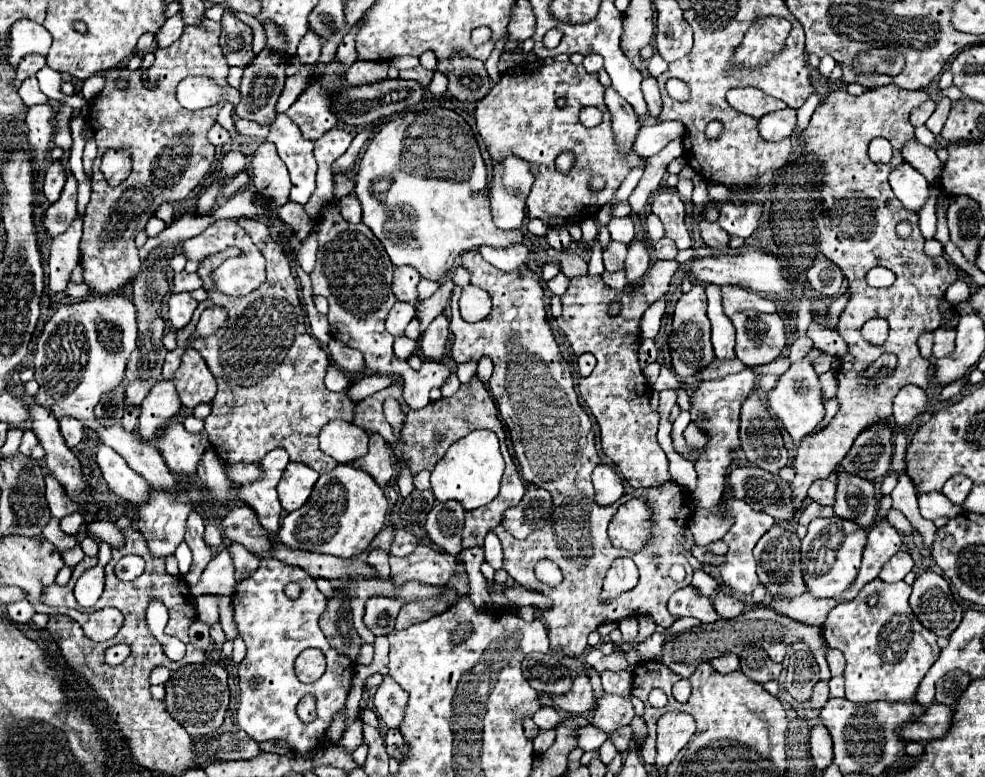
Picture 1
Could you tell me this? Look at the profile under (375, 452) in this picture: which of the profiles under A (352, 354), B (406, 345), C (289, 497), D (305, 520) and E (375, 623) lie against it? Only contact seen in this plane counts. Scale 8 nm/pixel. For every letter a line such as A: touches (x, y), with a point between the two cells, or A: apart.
A: apart
B: apart
C: apart
D: touches (368, 474)
E: apart

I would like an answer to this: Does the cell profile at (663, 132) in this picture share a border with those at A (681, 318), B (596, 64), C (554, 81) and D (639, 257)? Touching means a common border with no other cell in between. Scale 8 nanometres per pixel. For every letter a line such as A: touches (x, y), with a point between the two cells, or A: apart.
A: apart
B: apart
C: touches (639, 154)
D: apart

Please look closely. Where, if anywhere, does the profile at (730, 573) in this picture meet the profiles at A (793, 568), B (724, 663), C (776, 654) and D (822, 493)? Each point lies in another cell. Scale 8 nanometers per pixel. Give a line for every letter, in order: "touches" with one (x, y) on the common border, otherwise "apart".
A: touches (753, 554)
B: apart
C: apart
D: apart

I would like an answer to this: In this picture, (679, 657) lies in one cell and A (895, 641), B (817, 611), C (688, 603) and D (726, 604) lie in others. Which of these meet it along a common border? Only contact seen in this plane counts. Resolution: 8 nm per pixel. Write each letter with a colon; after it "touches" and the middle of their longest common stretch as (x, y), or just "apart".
A: touches (834, 648)
B: touches (789, 616)
C: touches (711, 622)
D: touches (735, 616)

